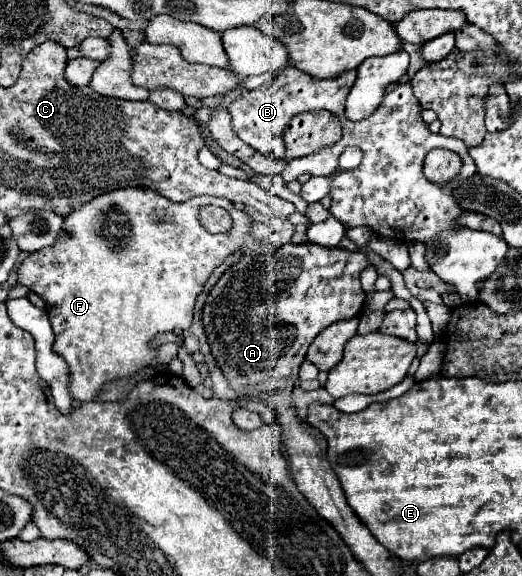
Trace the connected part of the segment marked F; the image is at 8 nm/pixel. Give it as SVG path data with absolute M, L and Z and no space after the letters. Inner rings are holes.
M122 188L122 190L114 190L114 192L106 192L98 198L94 198L92 202L84 204L82 208L70 212L66 218L64 218L64 226L62 226L62 232L60 236L56 238L56 242L50 246L50 248L42 248L38 252L32 252L18 268L18 284L26 286L28 290L40 294L46 302L46 312L50 316L50 322L52 322L52 328L54 328L54 334L56 334L56 340L54 340L54 346L52 350L62 356L68 364L68 376L70 376L70 394L74 400L86 400L86 402L92 402L98 398L98 394L102 392L102 386L112 382L112 380L118 380L118 378L130 378L132 374L136 374L138 370L142 368L154 368L158 372L162 372L162 362L158 362L158 348L150 348L152 346L152 340L156 338L156 334L160 332L178 332L178 330L186 330L190 324L192 324L192 318L194 318L194 304L196 304L196 298L198 294L202 292L208 276L214 272L216 266L222 264L224 258L228 258L230 254L234 252L248 252L250 248L254 246L260 246L262 242L256 240L250 232L250 216L246 212L240 212L234 208L232 202L228 202L226 198L214 198L214 196L196 196L196 198L190 198L186 202L180 202L180 204L174 204L170 202L168 198L162 198L162 194L158 194L156 190L150 190L150 188ZM202 206L222 206L230 216L232 216L232 230L224 232L224 234L210 234L202 228L200 220L198 220L198 212Z

